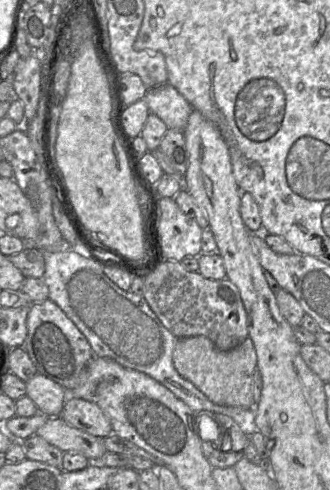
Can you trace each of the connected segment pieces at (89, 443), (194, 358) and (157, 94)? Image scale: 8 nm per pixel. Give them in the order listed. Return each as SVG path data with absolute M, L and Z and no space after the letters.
M60 416L48 417L35 434L62 452L77 452L90 461L99 460L107 452L103 438L68 425Z
M205 336L178 338L173 351L173 363L178 373L192 382L209 400L221 406L254 408L253 377L257 369L257 354L251 338L236 348L224 351Z
M165 83L148 89L145 101L150 113L161 118L168 128L183 131L194 109L179 91Z

